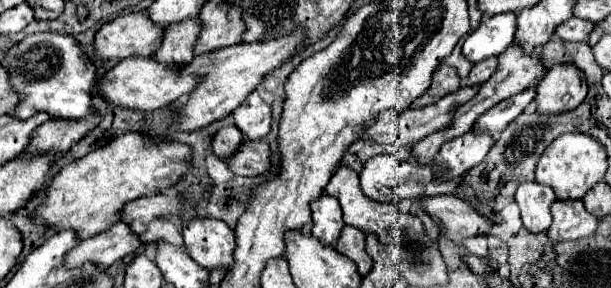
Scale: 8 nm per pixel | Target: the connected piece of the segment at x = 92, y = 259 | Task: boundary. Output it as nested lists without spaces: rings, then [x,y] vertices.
[[[123,221],[115,223],[111,229],[107,229],[105,233],[99,233],[91,239],[81,241],[75,249],[71,249],[65,257],[67,267],[75,269],[77,265],[83,263],[95,263],[95,265],[113,265],[115,261],[135,253],[137,249],[141,249],[145,245],[145,241],[141,239],[141,235],[135,235],[131,231],[131,227]]]

